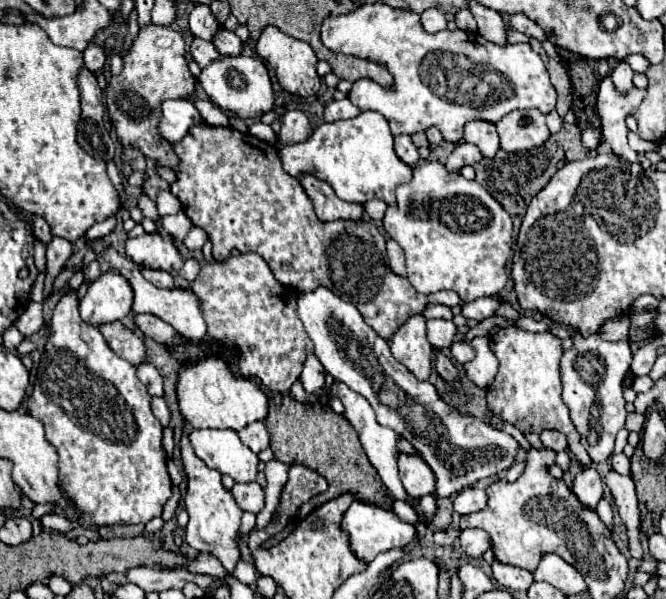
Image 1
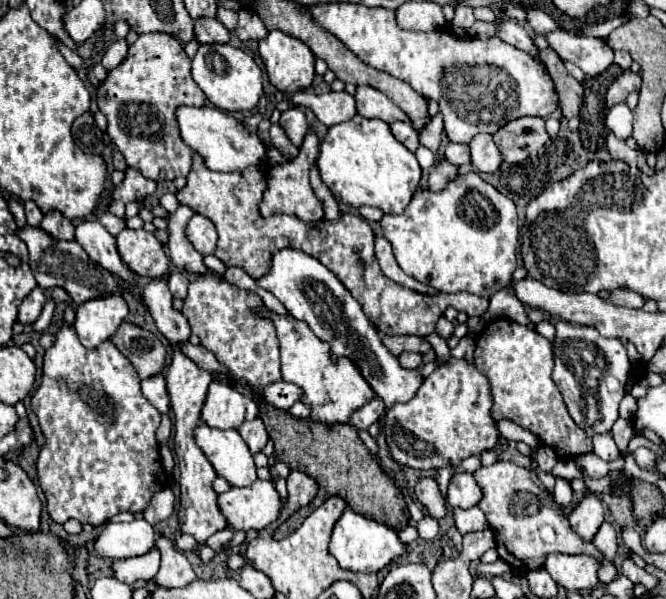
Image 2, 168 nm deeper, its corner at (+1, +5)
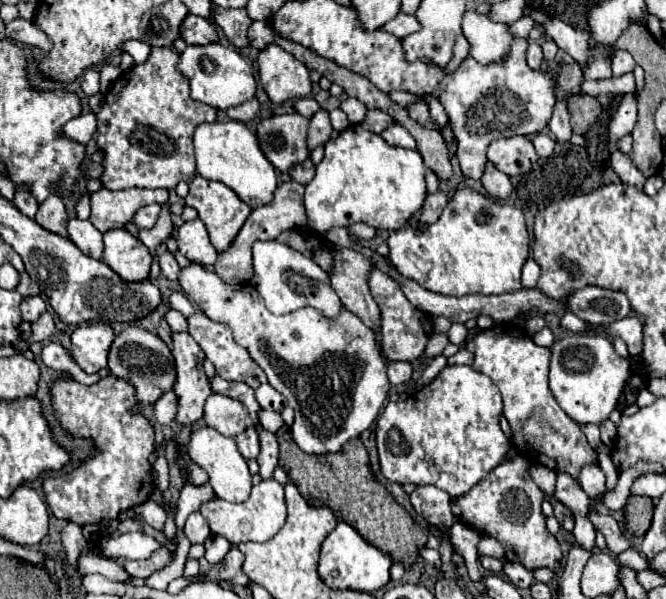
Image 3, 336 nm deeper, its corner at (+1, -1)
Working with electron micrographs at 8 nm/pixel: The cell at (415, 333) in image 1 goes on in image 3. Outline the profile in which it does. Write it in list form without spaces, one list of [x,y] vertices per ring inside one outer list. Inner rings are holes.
[[[388,362],[388,378],[392,386],[400,386],[410,382],[412,378],[412,364],[410,362]]]

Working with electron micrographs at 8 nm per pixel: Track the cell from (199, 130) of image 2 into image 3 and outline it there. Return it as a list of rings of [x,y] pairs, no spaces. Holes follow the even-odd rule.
[[[236,120],[198,124],[194,130],[194,150],[198,174],[202,178],[218,180],[230,186],[252,208],[258,208],[272,200],[272,192],[278,186],[274,166],[264,156],[258,146],[258,138],[248,130],[246,124]]]

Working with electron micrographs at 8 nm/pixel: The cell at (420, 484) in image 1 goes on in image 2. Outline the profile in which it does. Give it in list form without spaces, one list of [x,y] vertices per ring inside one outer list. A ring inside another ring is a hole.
[[[422,478],[414,488],[414,496],[432,518],[440,520],[446,516],[446,498],[442,496],[434,478]]]

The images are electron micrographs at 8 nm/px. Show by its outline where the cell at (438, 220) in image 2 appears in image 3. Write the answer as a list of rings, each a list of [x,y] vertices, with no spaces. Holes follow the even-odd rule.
[[[470,186],[454,192],[434,224],[412,222],[408,228],[390,232],[386,244],[390,248],[388,258],[402,276],[416,280],[430,292],[448,296],[488,296],[518,290],[522,286],[520,270],[530,250],[522,210],[486,198]]]

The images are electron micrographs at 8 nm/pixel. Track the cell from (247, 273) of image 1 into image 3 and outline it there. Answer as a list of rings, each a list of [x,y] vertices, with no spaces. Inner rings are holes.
[[[196,310],[194,314],[188,316],[188,334],[200,344],[200,348],[204,350],[206,358],[216,366],[216,374],[222,376],[224,380],[234,380],[234,382],[246,382],[250,388],[258,388],[262,384],[266,384],[266,374],[264,370],[260,370],[260,366],[250,358],[248,350],[244,346],[240,346],[234,336],[232,330],[224,324],[224,322],[214,322],[210,320],[204,312]]]

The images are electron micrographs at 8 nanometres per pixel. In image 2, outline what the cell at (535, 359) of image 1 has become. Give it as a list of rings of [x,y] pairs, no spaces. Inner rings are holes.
[[[508,318],[492,320],[476,340],[474,366],[486,374],[492,384],[492,416],[496,422],[508,418],[524,430],[530,430],[534,436],[538,436],[540,444],[552,448],[560,460],[572,460],[580,454],[592,452],[592,440],[580,426],[574,424],[560,390],[550,378],[554,368],[550,340]]]

